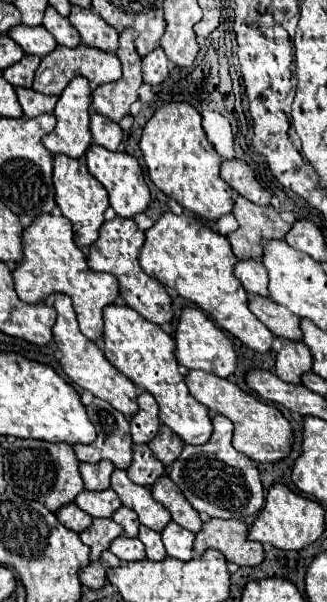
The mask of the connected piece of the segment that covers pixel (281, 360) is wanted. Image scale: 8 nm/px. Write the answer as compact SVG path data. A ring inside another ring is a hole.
M281 339L281 351L275 359L275 373L283 381L299 383L303 371L311 371L311 351L301 341Z

